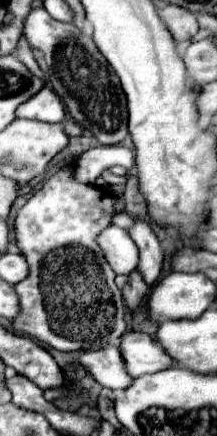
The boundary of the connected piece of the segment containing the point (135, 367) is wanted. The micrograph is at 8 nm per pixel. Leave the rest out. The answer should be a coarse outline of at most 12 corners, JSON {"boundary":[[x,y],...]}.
{"boundary":[[147,333],[121,337],[133,379],[173,365]]}

